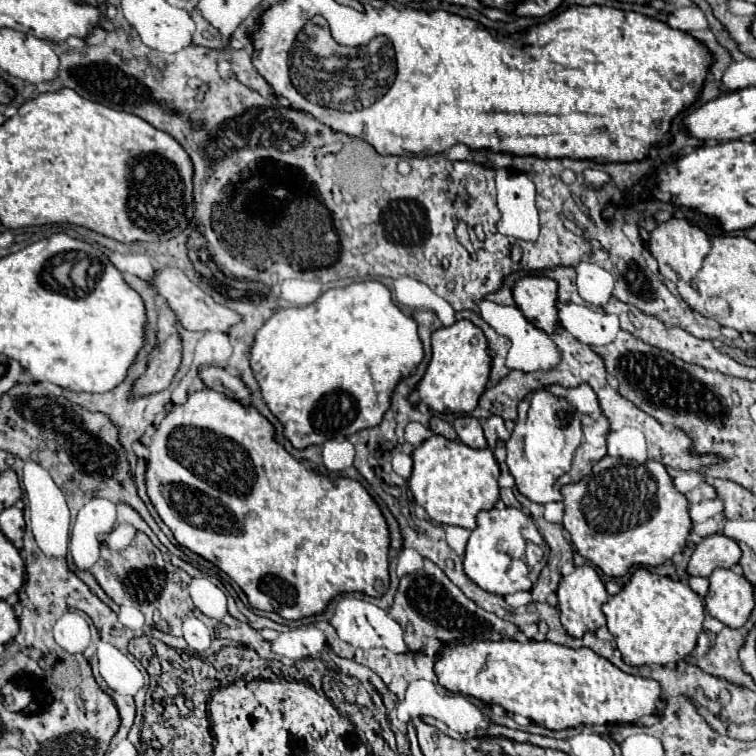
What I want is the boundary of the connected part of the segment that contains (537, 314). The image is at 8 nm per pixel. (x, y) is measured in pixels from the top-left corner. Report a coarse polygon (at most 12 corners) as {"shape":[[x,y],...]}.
{"shape":[[521,277],[513,299],[545,333],[555,333],[557,281]]}

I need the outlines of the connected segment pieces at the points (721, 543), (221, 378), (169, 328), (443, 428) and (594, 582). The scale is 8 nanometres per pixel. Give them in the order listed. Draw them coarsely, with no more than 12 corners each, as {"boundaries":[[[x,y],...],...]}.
{"boundaries":[[[709,535],[695,547],[687,573],[709,577],[731,569],[741,549],[725,535]],[[211,365],[199,369],[209,389],[249,403],[249,391],[241,379]],[[165,303],[157,345],[131,387],[145,397],[169,387],[181,363],[177,317]],[[439,417],[431,419],[431,431],[447,437],[457,439],[455,429],[447,421]],[[581,565],[557,589],[571,637],[605,625],[609,599],[593,567]]]}

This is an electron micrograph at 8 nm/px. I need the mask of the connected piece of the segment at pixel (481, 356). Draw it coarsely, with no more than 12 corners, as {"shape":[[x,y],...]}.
{"shape":[[467,319],[431,335],[413,405],[471,413],[489,347]]}

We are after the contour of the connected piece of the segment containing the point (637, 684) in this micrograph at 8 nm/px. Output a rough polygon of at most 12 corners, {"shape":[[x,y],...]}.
{"shape":[[455,639],[451,693],[563,731],[633,723],[661,699],[591,649]]}

